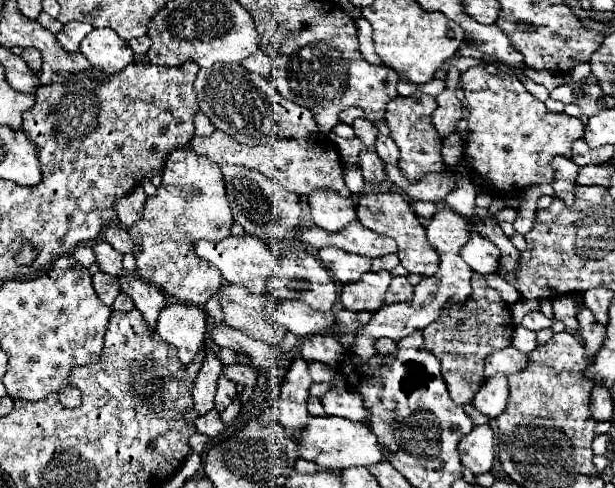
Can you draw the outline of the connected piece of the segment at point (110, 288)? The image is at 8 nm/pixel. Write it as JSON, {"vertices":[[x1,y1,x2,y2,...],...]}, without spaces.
{"vertices":[[97,271,95,275,93,275,93,287,95,287,95,291,97,291,97,295,99,295,99,299,105,303,105,305,113,305,113,301,115,301,115,297,119,295,119,279,117,277,113,277,113,275,109,275,109,273,103,273,103,271]]}

